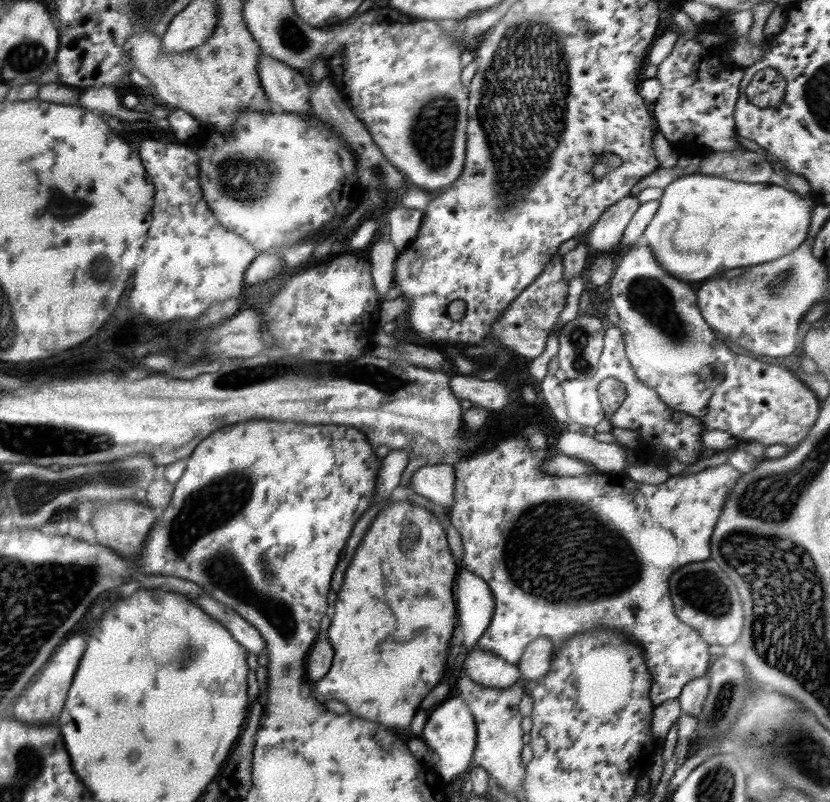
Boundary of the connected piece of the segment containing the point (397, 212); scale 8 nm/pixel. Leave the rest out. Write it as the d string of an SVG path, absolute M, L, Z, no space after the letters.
M398 206L384 214L391 226L390 240L398 252L402 252L417 237L423 213L420 209Z

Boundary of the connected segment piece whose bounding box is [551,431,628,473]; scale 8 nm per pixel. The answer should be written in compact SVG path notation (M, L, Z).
M567 432L560 435L551 450L585 461L600 473L622 473L625 468L626 447L620 443L600 442L585 432Z

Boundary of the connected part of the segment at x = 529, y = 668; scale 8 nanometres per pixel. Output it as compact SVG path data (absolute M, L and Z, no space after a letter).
M539 636L525 646L521 659L517 662L520 674L537 682L548 672L551 655L555 646L547 636Z

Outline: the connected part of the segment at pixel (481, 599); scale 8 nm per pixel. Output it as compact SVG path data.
M460 568L459 572L454 598L464 644L470 649L486 632L494 614L495 600L490 587L480 576L464 568Z

